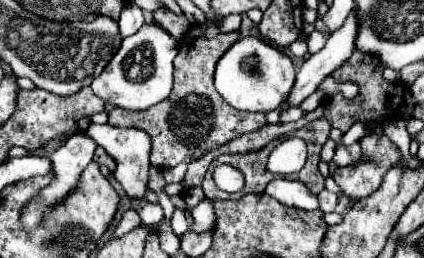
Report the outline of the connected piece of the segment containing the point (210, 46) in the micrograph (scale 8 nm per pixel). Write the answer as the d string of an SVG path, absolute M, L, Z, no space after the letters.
M193 25L189 33L179 43L179 55L175 57L175 85L171 97L161 101L159 105L145 111L127 111L113 109L109 113L109 125L115 127L139 127L151 135L152 148L150 165L154 167L175 167L181 161L191 161L203 157L213 147L221 147L223 143L263 127L263 113L237 111L227 105L213 85L213 71L217 59L239 39L237 33L219 35L215 39L205 39L205 25Z

